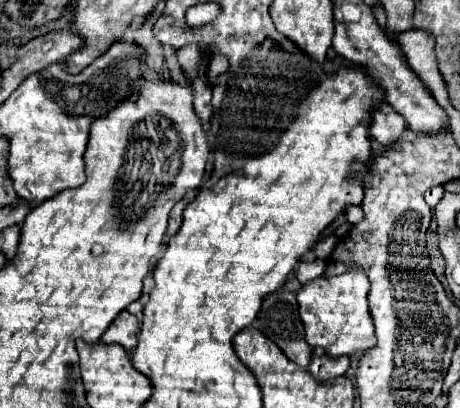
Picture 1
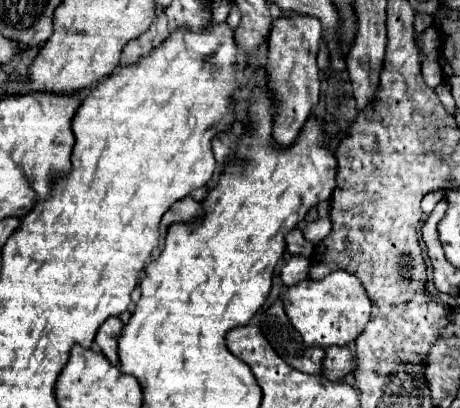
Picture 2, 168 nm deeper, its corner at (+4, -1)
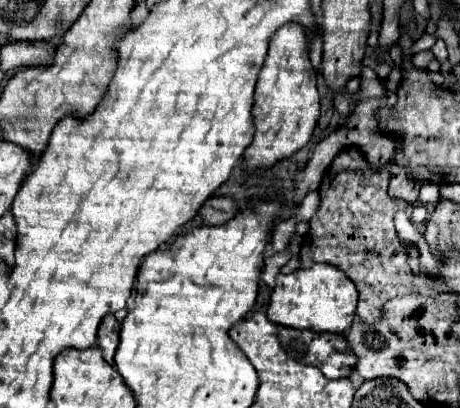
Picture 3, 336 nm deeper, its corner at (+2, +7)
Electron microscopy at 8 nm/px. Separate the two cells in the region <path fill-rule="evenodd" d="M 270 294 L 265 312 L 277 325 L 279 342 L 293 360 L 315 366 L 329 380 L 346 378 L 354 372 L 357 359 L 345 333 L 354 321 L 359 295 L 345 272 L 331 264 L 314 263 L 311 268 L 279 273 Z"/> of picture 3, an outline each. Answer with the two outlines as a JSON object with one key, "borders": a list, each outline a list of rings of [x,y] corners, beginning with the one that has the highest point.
{"borders":[[[[317,263],[311,268],[297,269],[290,274],[279,273],[270,294],[265,312],[274,325],[333,335],[345,334],[350,329],[359,298],[356,285],[345,272],[331,264]]],[[[279,325],[277,327],[279,330],[279,342],[293,360],[308,366],[315,366],[329,380],[346,378],[354,372],[353,369],[357,364],[357,359],[354,351],[351,350],[350,345],[347,343],[345,334],[333,335],[328,332],[302,331]]]]}

